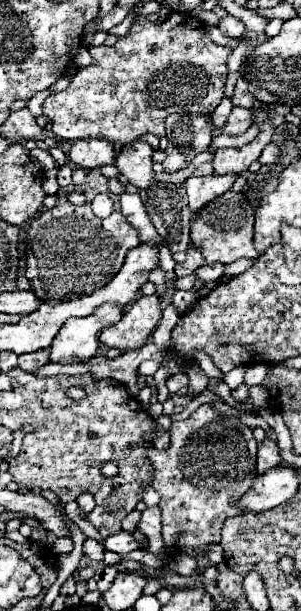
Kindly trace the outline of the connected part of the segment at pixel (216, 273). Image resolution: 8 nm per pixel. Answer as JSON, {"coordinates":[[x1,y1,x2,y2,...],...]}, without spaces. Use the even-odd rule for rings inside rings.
{"coordinates":[[215,262,215,264,205,264,205,266,197,268,195,274,197,274,197,278,201,278,207,284,207,282,219,280,223,276,223,270,225,270,225,266,219,264,219,262]]}

